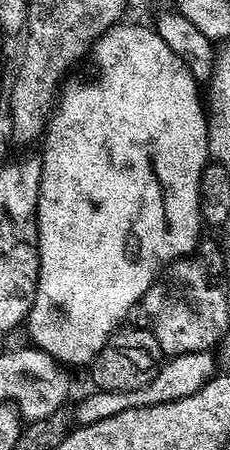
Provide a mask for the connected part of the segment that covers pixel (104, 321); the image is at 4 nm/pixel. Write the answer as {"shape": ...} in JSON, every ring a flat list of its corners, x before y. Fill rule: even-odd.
{"shape":[[121,22,113,24,112,27,105,29,99,37,94,41,94,50,96,48,96,60,100,63,100,77,93,84,76,84,73,88,65,87,62,95,59,97,58,103,55,105,54,111,48,121,46,135,43,137,42,145,44,144,44,165,38,168,40,174,40,197,36,203,36,227,40,233,40,281,36,283,36,301,32,304,32,311,28,313,26,321,26,329,32,335,31,343,43,352,48,352,57,360,68,360,76,364,91,365,92,359,102,350,102,346,107,342,109,336,117,331,125,323,124,320,128,316,128,311,135,309,141,298,143,298,148,288,157,283,158,277,161,275,162,269,165,266,181,259,188,258,193,255,192,252,196,248,196,243,200,240,199,228,202,228,200,218,200,175,204,173,204,169,210,160,208,151,208,117,206,115,205,105,202,103,202,94,196,90,198,82,190,74,190,70,184,64,184,60,178,54,174,54,174,50,170,50,170,46,166,46,166,42,162,42,162,38,151,27,143,28,140,24,128,24,129,22]]}

